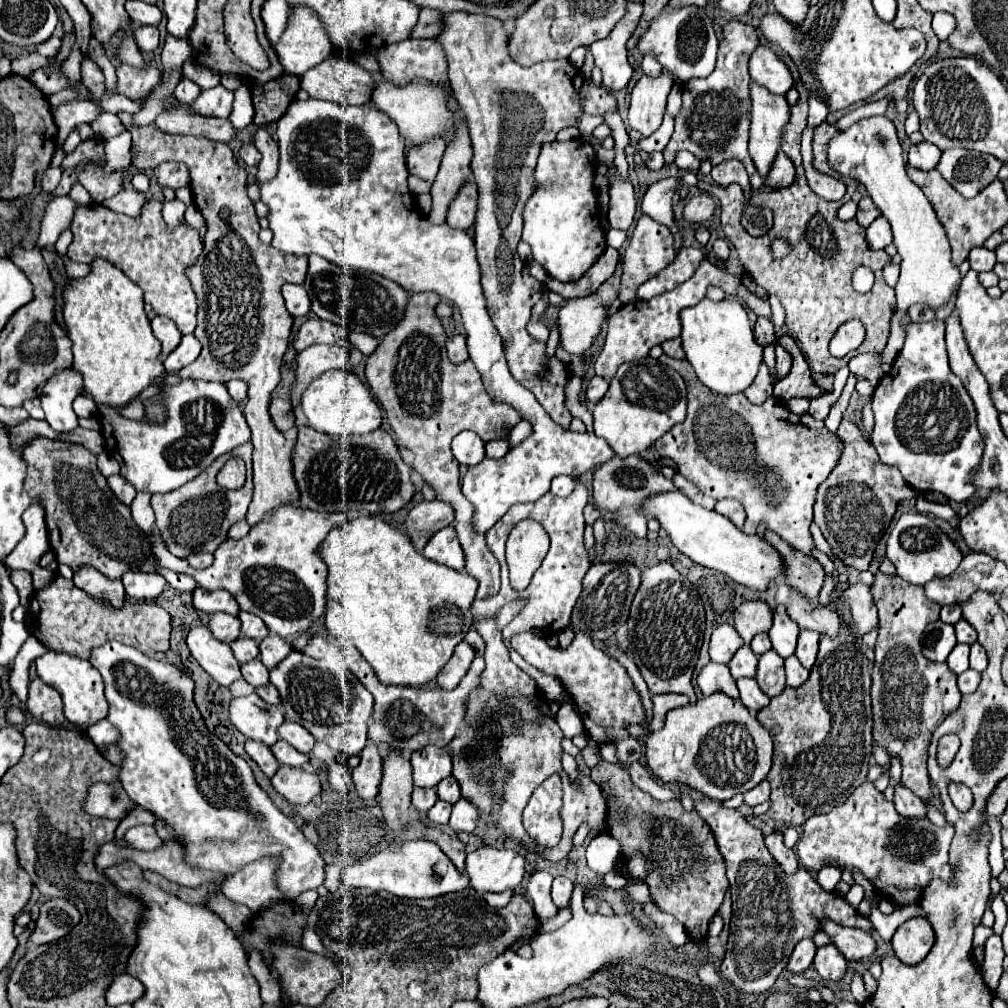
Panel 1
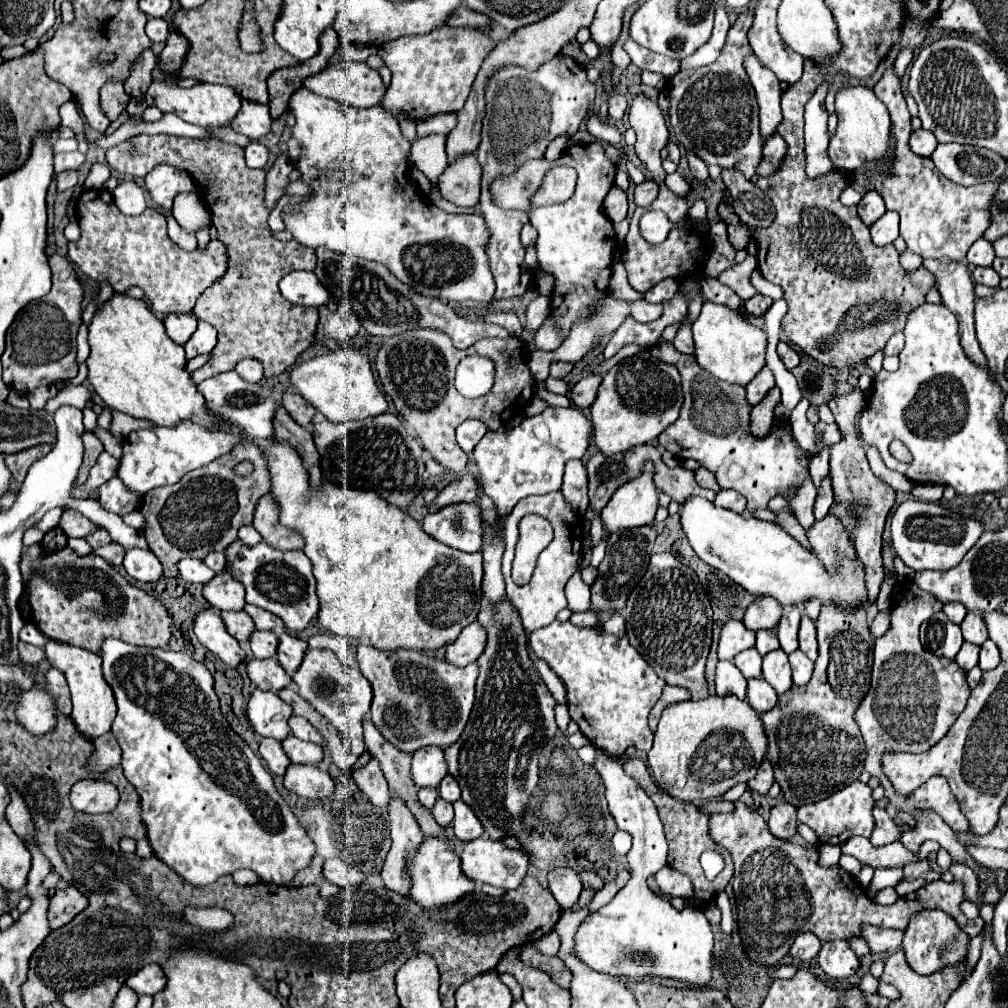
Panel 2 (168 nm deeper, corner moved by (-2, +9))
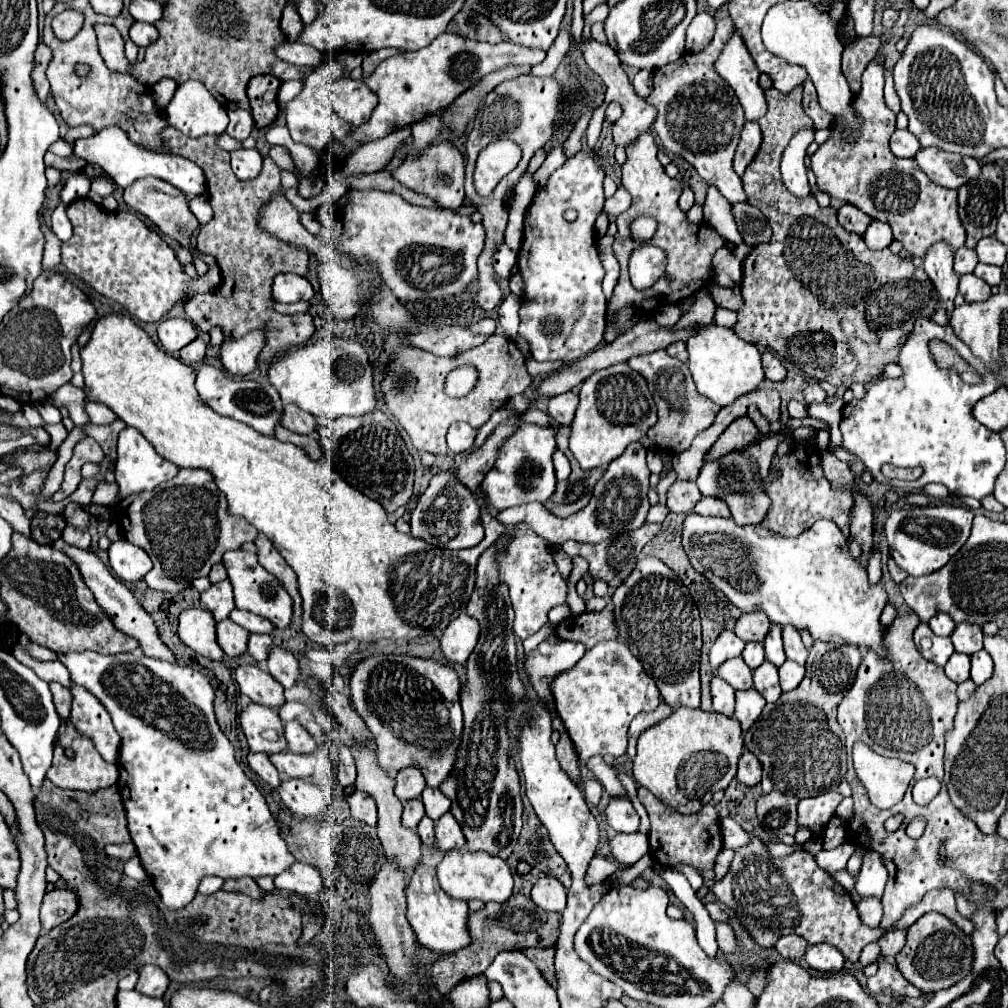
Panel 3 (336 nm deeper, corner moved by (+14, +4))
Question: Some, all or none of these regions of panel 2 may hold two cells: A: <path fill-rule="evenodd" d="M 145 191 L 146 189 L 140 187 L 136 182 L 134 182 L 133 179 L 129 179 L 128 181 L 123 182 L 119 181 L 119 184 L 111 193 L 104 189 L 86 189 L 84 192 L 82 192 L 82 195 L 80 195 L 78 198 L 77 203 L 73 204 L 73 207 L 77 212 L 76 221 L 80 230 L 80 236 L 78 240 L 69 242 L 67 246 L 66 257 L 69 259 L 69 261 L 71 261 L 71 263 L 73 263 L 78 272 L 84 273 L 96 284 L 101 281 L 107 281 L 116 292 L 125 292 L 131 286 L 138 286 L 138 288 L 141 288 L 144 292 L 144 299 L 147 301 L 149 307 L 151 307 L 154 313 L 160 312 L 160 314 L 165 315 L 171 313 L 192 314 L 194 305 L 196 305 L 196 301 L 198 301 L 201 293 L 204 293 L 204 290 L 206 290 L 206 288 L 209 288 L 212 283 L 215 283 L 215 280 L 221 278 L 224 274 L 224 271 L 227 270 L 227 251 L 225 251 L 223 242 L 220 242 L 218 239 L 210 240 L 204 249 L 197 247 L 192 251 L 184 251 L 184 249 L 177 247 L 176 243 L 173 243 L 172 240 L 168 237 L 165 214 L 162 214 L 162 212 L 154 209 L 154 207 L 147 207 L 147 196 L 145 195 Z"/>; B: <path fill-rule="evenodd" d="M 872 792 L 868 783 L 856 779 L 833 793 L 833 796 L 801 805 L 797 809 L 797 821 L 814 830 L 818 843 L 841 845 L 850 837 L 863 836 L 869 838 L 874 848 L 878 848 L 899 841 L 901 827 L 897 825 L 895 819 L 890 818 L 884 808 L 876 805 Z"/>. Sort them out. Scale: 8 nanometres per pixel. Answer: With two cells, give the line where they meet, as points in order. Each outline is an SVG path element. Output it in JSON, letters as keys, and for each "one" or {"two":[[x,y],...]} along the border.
{"A":{"two":[[111,193],[110,195],[115,205],[126,215],[137,215],[147,207]]},"B":{"two":[[876,805],[872,810],[874,826],[869,838]]}}

